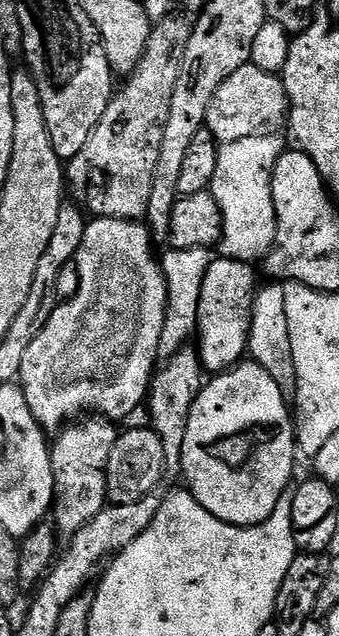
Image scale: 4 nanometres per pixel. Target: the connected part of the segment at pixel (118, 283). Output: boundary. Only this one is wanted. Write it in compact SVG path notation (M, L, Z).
M94 218L87 223L84 242L79 246L76 257L80 286L73 298L61 301L55 307L54 313L48 318L48 322L42 327L40 334L36 334L36 338L28 346L28 350L24 350L22 365L18 368L17 379L20 381L24 398L28 402L28 410L32 410L36 422L47 433L57 433L63 425L81 417L83 413L97 414L115 422L122 422L128 414L132 414L132 410L142 406L147 399L150 382L154 379L156 365L160 360L157 351L160 347L160 334L163 333L166 303L168 302L168 286L165 282L165 274L162 272L159 257L156 254L154 257L154 251L156 248L150 239L149 227L145 223L107 218Z

